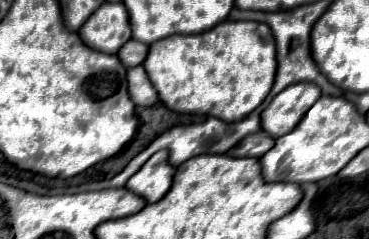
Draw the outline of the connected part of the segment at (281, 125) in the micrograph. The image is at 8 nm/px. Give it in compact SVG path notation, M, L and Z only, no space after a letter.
M297 83L283 89L261 115L261 129L273 139L287 135L321 97L315 83Z

